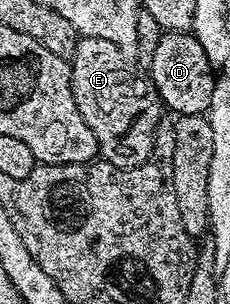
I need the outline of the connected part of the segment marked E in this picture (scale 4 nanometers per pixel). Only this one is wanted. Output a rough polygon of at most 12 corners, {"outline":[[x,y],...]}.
{"outline":[[77,38],[74,105],[101,160],[153,158],[162,118],[151,78],[110,41]]}

